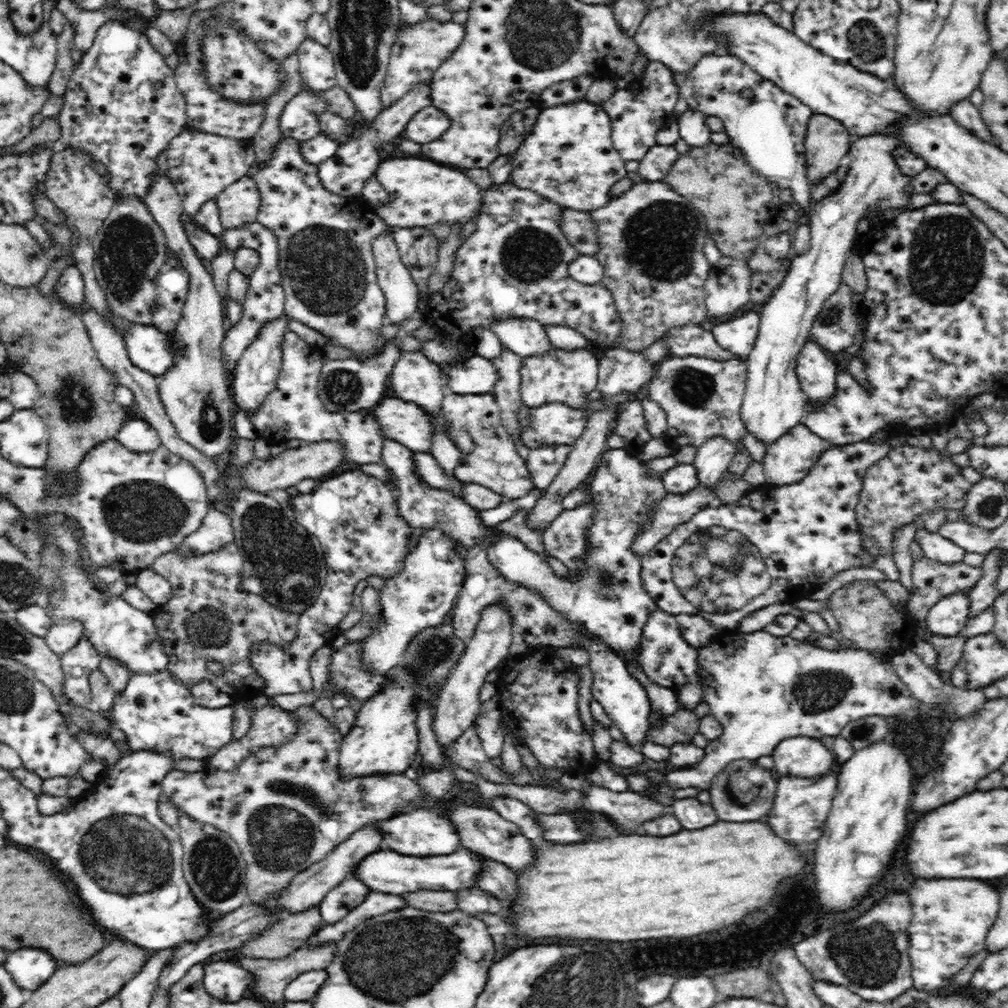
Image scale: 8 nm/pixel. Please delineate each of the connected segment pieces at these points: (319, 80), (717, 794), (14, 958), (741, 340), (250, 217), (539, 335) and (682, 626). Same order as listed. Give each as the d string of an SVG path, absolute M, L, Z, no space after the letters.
M308 37L296 51L304 84L308 84L314 91L330 90L336 85L335 63L328 47Z
M734 761L724 767L713 779L710 792L712 808L716 810L720 820L726 822L748 822L758 820L760 814L768 814L768 806L772 806L777 781L769 769L760 766L756 761Z
M16 950L8 954L3 965L20 989L32 993L45 984L58 968L57 961L42 950Z
M747 311L742 316L716 324L711 331L722 349L746 359L755 345L759 324L759 313Z
M246 175L226 186L217 194L215 201L222 231L256 222L262 199L256 181Z
M510 318L499 321L493 330L503 346L522 359L542 357L552 348L547 330L537 320Z
M677 614L675 619L684 641L697 650L711 644L719 633L710 621L700 615Z

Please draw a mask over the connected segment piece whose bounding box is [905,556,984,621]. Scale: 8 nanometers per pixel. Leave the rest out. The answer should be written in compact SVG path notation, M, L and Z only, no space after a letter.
M925 556L914 560L912 562L912 590L910 600L905 604L905 612L919 621L923 620L926 618L930 608L940 602L942 598L950 596L950 594L956 594L956 592L968 594L978 584L982 574L984 574L982 567L969 566L964 562L942 564Z

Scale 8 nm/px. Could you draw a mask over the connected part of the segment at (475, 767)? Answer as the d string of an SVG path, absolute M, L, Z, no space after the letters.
M473 724L445 748L445 754L453 760L453 764L456 764L458 768L462 767L473 773L479 772L487 781L493 783L514 783L526 786L538 782L525 766L522 766L522 770L516 776L506 776L501 771L499 764L485 753Z

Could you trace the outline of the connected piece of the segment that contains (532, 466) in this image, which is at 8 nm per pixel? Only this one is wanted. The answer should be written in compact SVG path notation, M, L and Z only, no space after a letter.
M551 444L530 449L526 463L535 488L544 491L552 484L570 451L570 446Z

